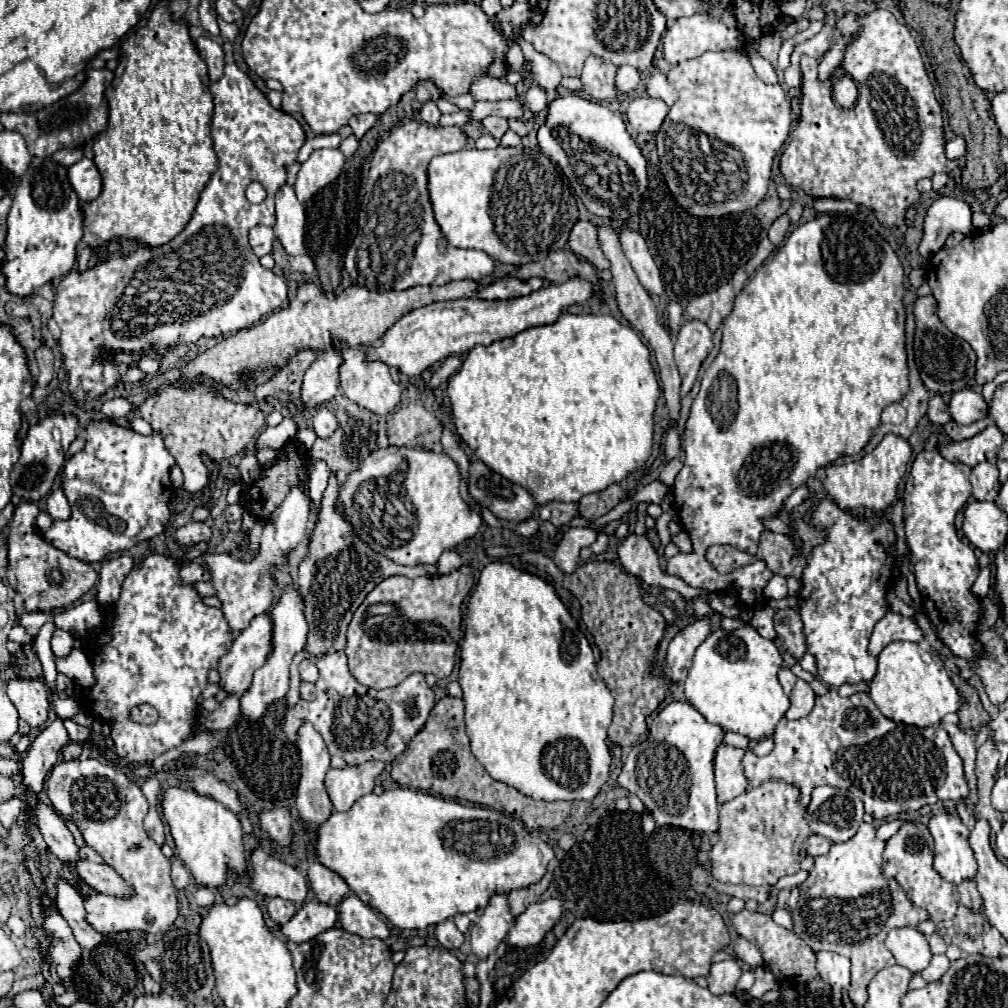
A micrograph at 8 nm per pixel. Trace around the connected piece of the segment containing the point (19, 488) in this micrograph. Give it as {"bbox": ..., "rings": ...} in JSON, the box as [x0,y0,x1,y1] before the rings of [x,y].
{"bbox":[10,414,78,502],"rings":[[[54,414],[50,418],[44,418],[38,426],[32,426],[20,446],[22,454],[20,460],[14,464],[12,472],[10,472],[10,484],[16,496],[20,496],[22,500],[28,502],[38,502],[40,498],[44,498],[60,468],[64,466],[66,460],[66,450],[72,444],[72,440],[76,438],[76,430],[78,430],[78,420],[76,416],[62,416],[62,414]]]}

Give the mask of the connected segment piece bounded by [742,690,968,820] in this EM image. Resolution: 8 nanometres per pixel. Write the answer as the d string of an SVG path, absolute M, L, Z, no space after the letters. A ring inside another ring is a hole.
M828 690L828 694L816 698L816 706L808 716L792 722L782 718L772 734L772 740L774 750L766 756L756 756L752 750L746 752L742 760L746 778L752 786L760 786L764 780L770 778L792 782L802 792L802 806L808 806L812 788L820 784L846 788L848 792L858 796L864 802L866 812L878 820L896 816L900 812L914 812L930 802L960 800L968 794L968 786L962 772L962 760L952 748L946 730L942 726L916 728L902 722L894 722L878 710L878 706L866 692L842 698L836 690Z

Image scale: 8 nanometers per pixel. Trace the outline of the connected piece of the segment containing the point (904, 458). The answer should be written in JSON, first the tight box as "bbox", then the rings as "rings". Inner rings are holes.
{"bbox":[822,434,912,518],"rings":[[[886,434],[882,442],[862,460],[840,464],[840,466],[828,466],[822,484],[844,512],[852,512],[860,518],[872,516],[876,512],[884,512],[896,500],[896,490],[906,474],[910,456],[912,456],[912,448],[908,440],[896,434]]]}

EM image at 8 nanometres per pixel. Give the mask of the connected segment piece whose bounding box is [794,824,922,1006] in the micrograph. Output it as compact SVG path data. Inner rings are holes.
M862 824L856 836L842 844L832 844L826 856L818 856L806 882L800 884L798 912L794 916L794 934L802 938L814 952L832 950L852 960L852 984L848 996L856 1006L868 1000L866 986L878 970L896 964L886 950L884 938L892 928L916 926L922 920L920 908L910 904L896 880L882 876L884 842L876 838L872 824ZM822 900L822 904L814 904Z

